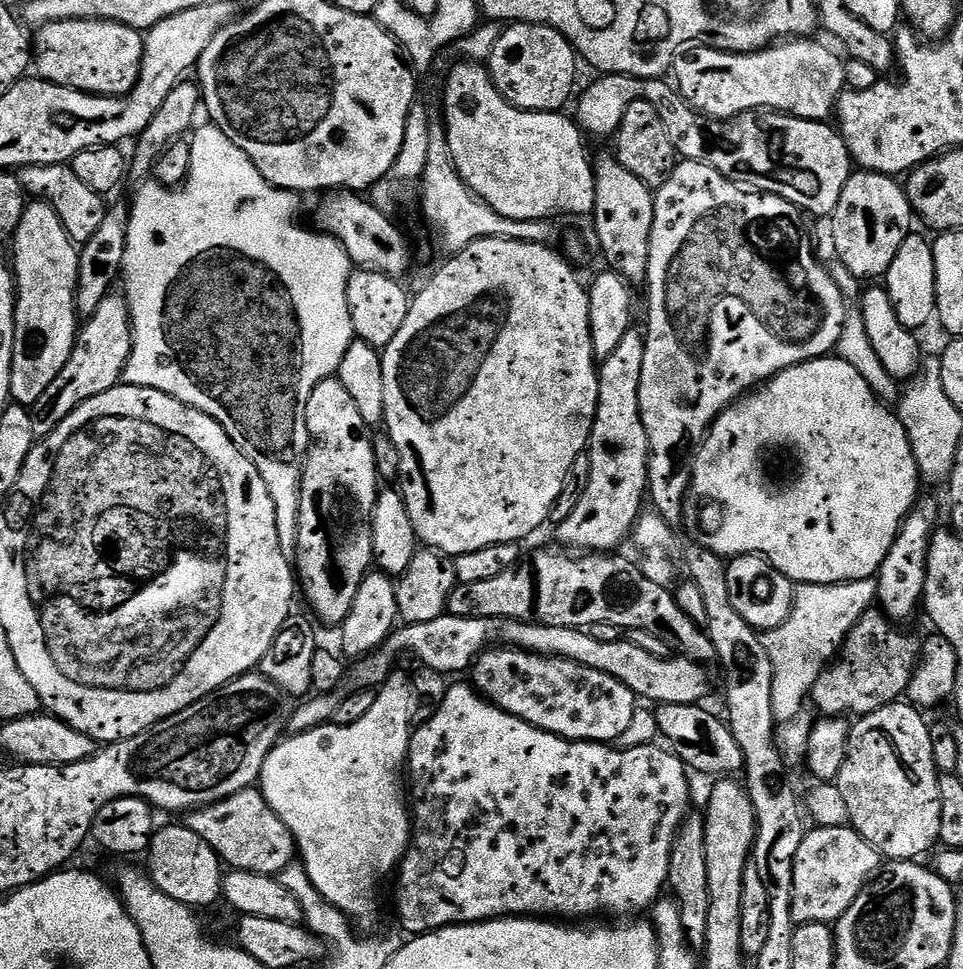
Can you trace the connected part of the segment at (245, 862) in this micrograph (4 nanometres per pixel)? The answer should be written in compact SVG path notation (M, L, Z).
M256 786L204 808L192 809L187 813L186 826L205 840L229 869L238 872L279 877L280 872L298 856L296 839L290 834L286 822L270 810L266 798Z

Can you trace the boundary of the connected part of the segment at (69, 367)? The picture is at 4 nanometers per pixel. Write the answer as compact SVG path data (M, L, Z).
M109 294L102 298L98 310L83 321L76 334L76 345L62 366L62 374L46 386L42 398L30 406L34 434L38 438L49 436L82 402L94 398L98 394L106 394L106 390L116 387L124 378L126 362L132 353L132 315L128 310L128 300L122 294Z

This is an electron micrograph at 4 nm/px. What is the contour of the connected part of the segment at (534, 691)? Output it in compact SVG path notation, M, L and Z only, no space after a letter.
M492 646L481 652L470 669L470 680L476 691L490 703L543 732L573 742L612 744L624 733L626 726L630 726L630 718L634 718L638 707L638 697L618 682L618 678L610 678L610 674L602 674L602 670L590 670L590 666L578 662L557 656L536 656L533 652L522 652L509 646Z

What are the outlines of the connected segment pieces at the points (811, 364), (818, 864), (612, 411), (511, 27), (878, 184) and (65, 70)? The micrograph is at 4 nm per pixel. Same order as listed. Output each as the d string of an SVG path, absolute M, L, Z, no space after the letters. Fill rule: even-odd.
M836 354L819 356L816 360L807 360L805 364L799 364L793 368L788 368L785 372L780 372L777 376L772 377L766 384L759 385L755 390L743 395L736 400L712 423L708 430L707 436L704 437L704 443L700 445L694 456L692 466L692 478L688 482L688 495L684 497L684 518L682 528L685 528L690 535L696 536L695 543L701 548L710 550L716 556L725 558L735 558L737 556L762 556L768 563L772 564L782 575L788 577L789 580L797 585L802 584L845 584L851 580L870 580L879 573L882 562L886 558L886 554L890 550L890 546L896 540L896 536L900 533L900 525L904 519L908 517L913 506L916 504L918 497L921 495L920 486L922 487L922 479L919 468L914 458L914 450L911 449L910 438L907 437L907 431L903 428L902 422L899 420L897 413L893 411L889 405L883 403L878 397L871 392L870 386L866 380L858 374L853 366Z
M817 828L805 831L794 862L792 917L801 924L835 925L850 910L854 898L862 894L868 881L881 871L882 857L855 828Z
M639 330L627 332L618 342L610 358L598 368L598 410L592 427L592 438L586 449L590 458L590 482L586 494L574 506L574 514L555 529L561 545L572 550L587 550L592 554L608 554L624 539L633 535L636 521L642 515L648 491L648 439L646 426L642 426L642 414L638 402L638 390L642 378L645 333Z
M508 24L505 29L493 42L492 53L486 59L492 85L500 91L506 102L524 112L560 112L563 104L568 99L573 99L572 87L576 84L576 64L578 65L576 49L557 28L549 28L547 24Z
M853 171L842 190L842 198L838 198L838 206L832 211L830 225L834 242L831 247L836 251L835 259L843 262L854 276L883 277L890 270L890 262L894 262L894 254L898 254L898 246L913 231L914 213L908 193L896 184L899 183L891 176Z
M67 20L66 22L50 22L34 32L34 68L37 68L39 79L49 80L52 84L73 88L79 92L91 92L94 96L125 96L138 82L138 74L144 57L144 36L137 29L125 24L115 24L109 20Z

